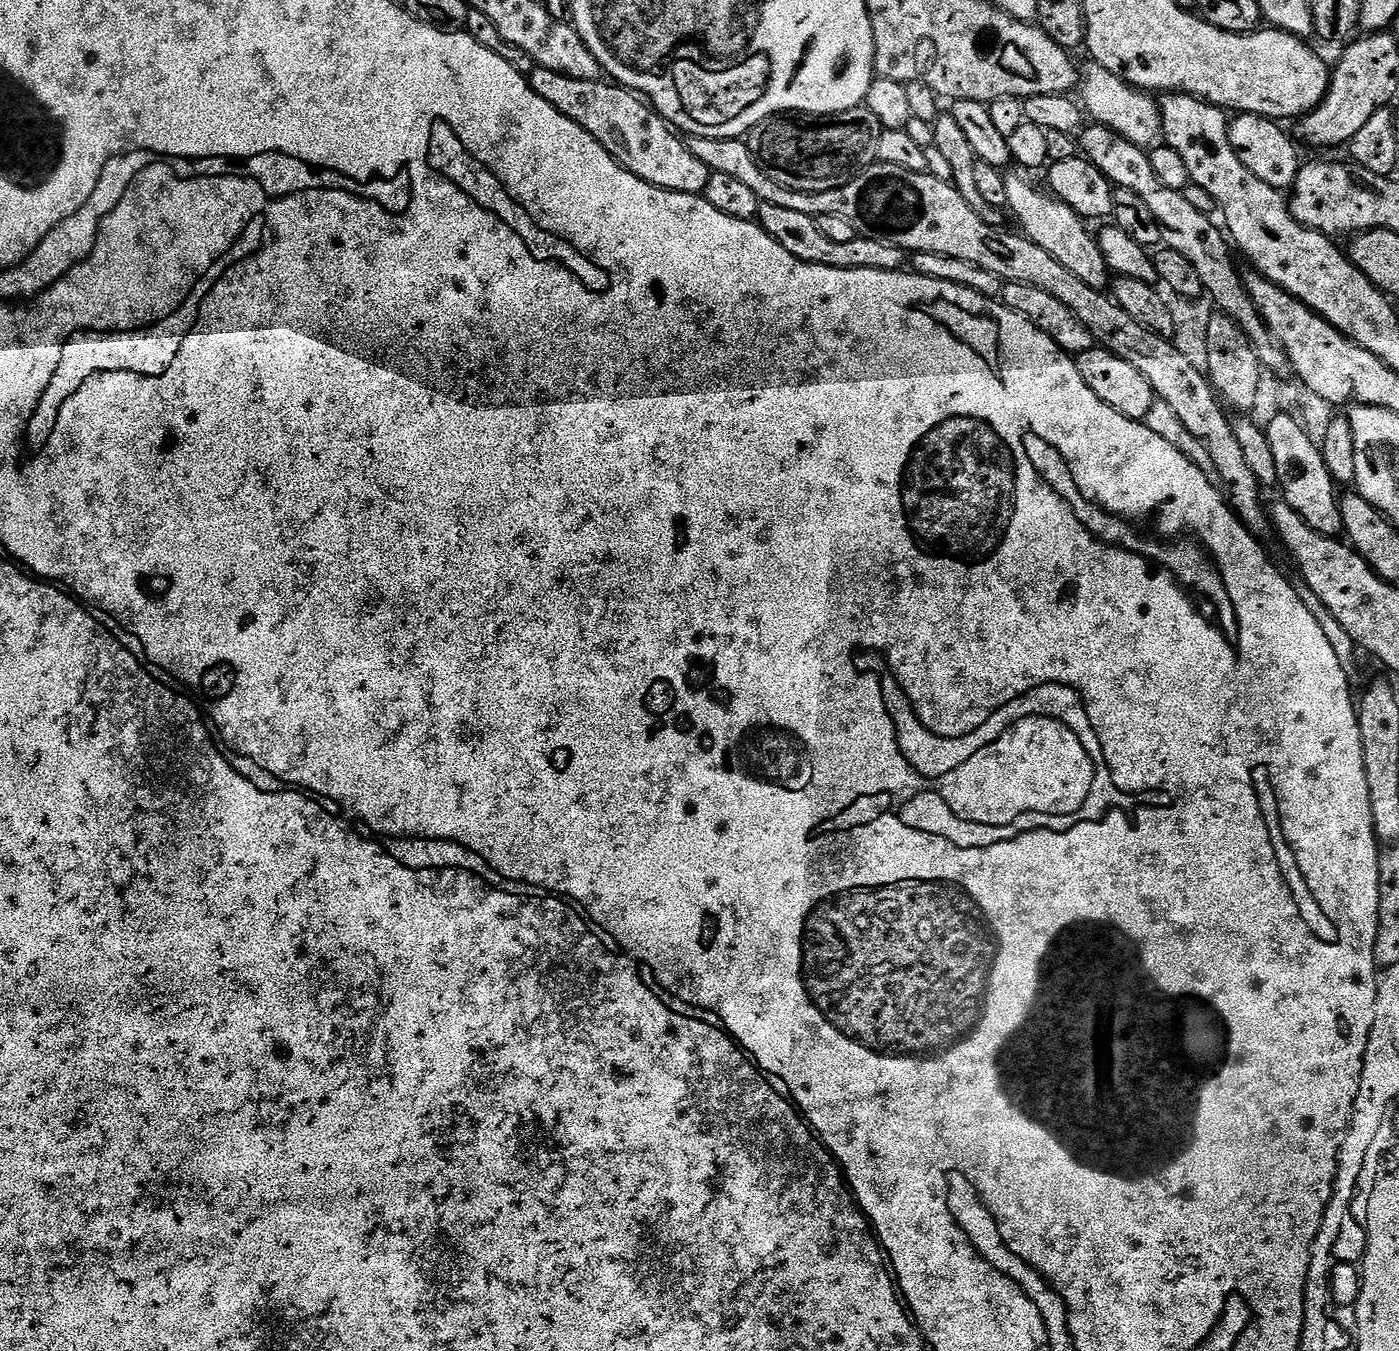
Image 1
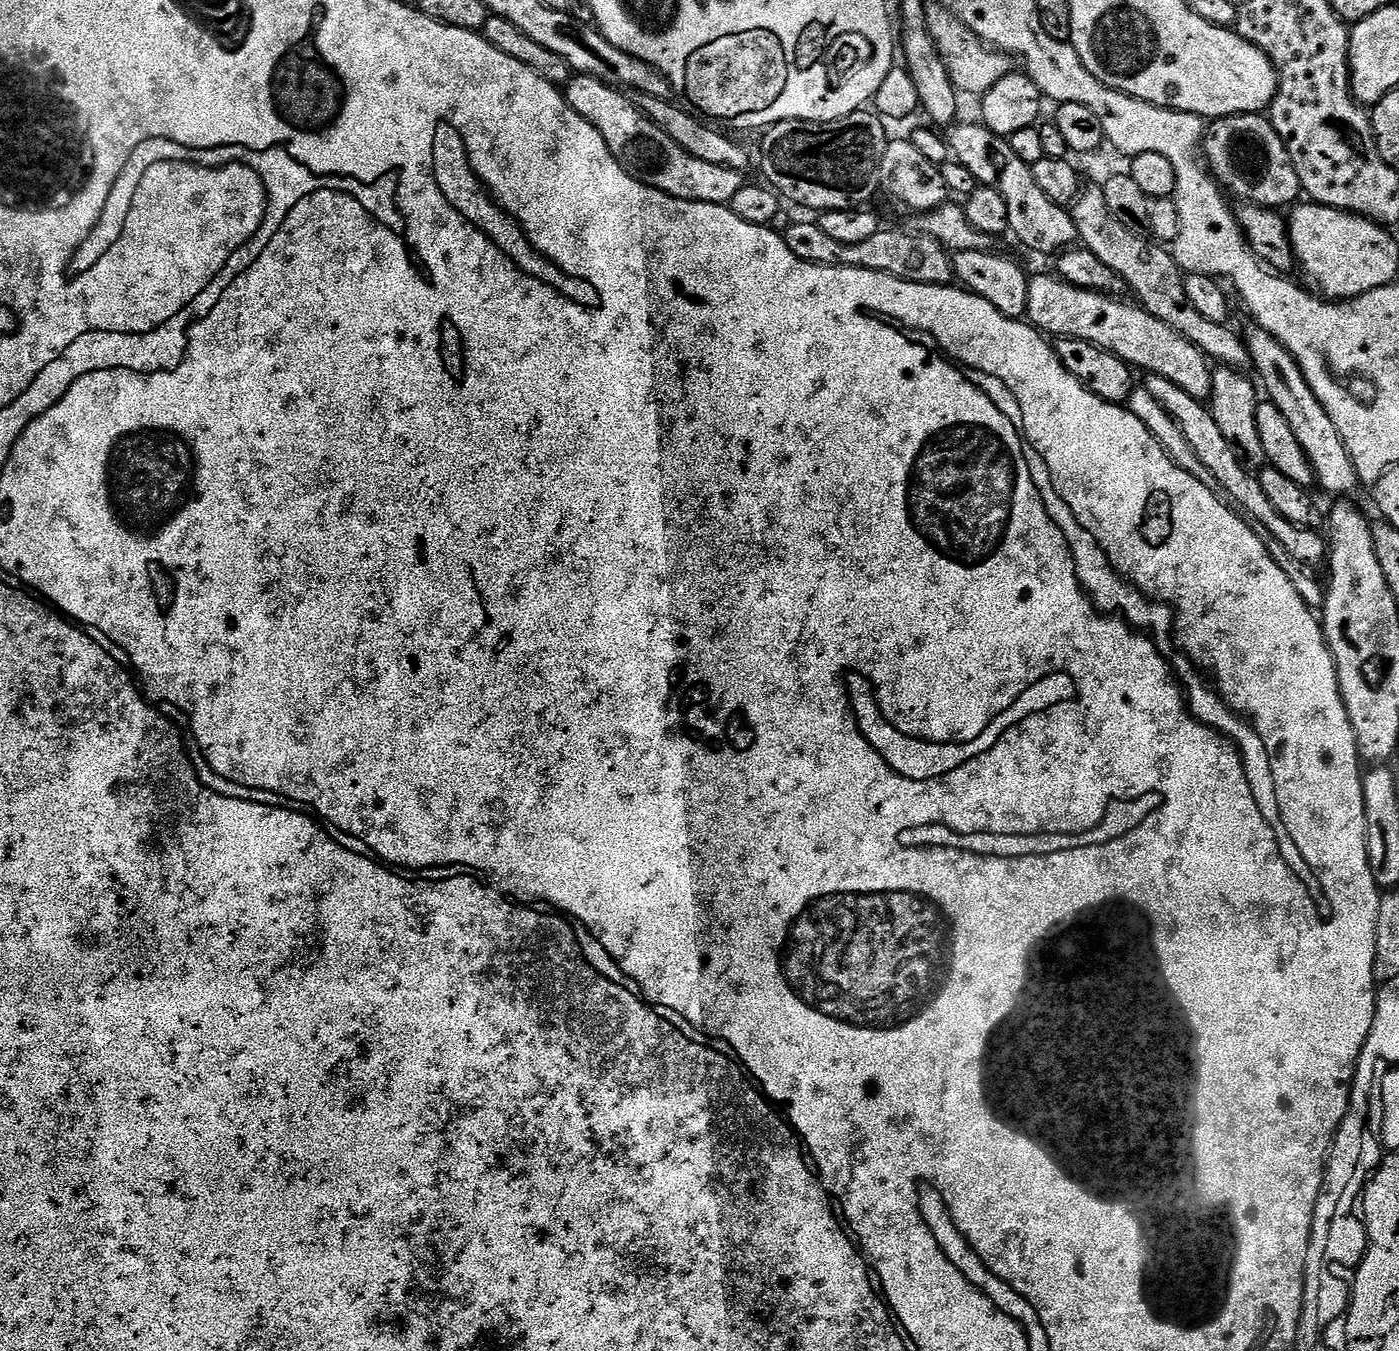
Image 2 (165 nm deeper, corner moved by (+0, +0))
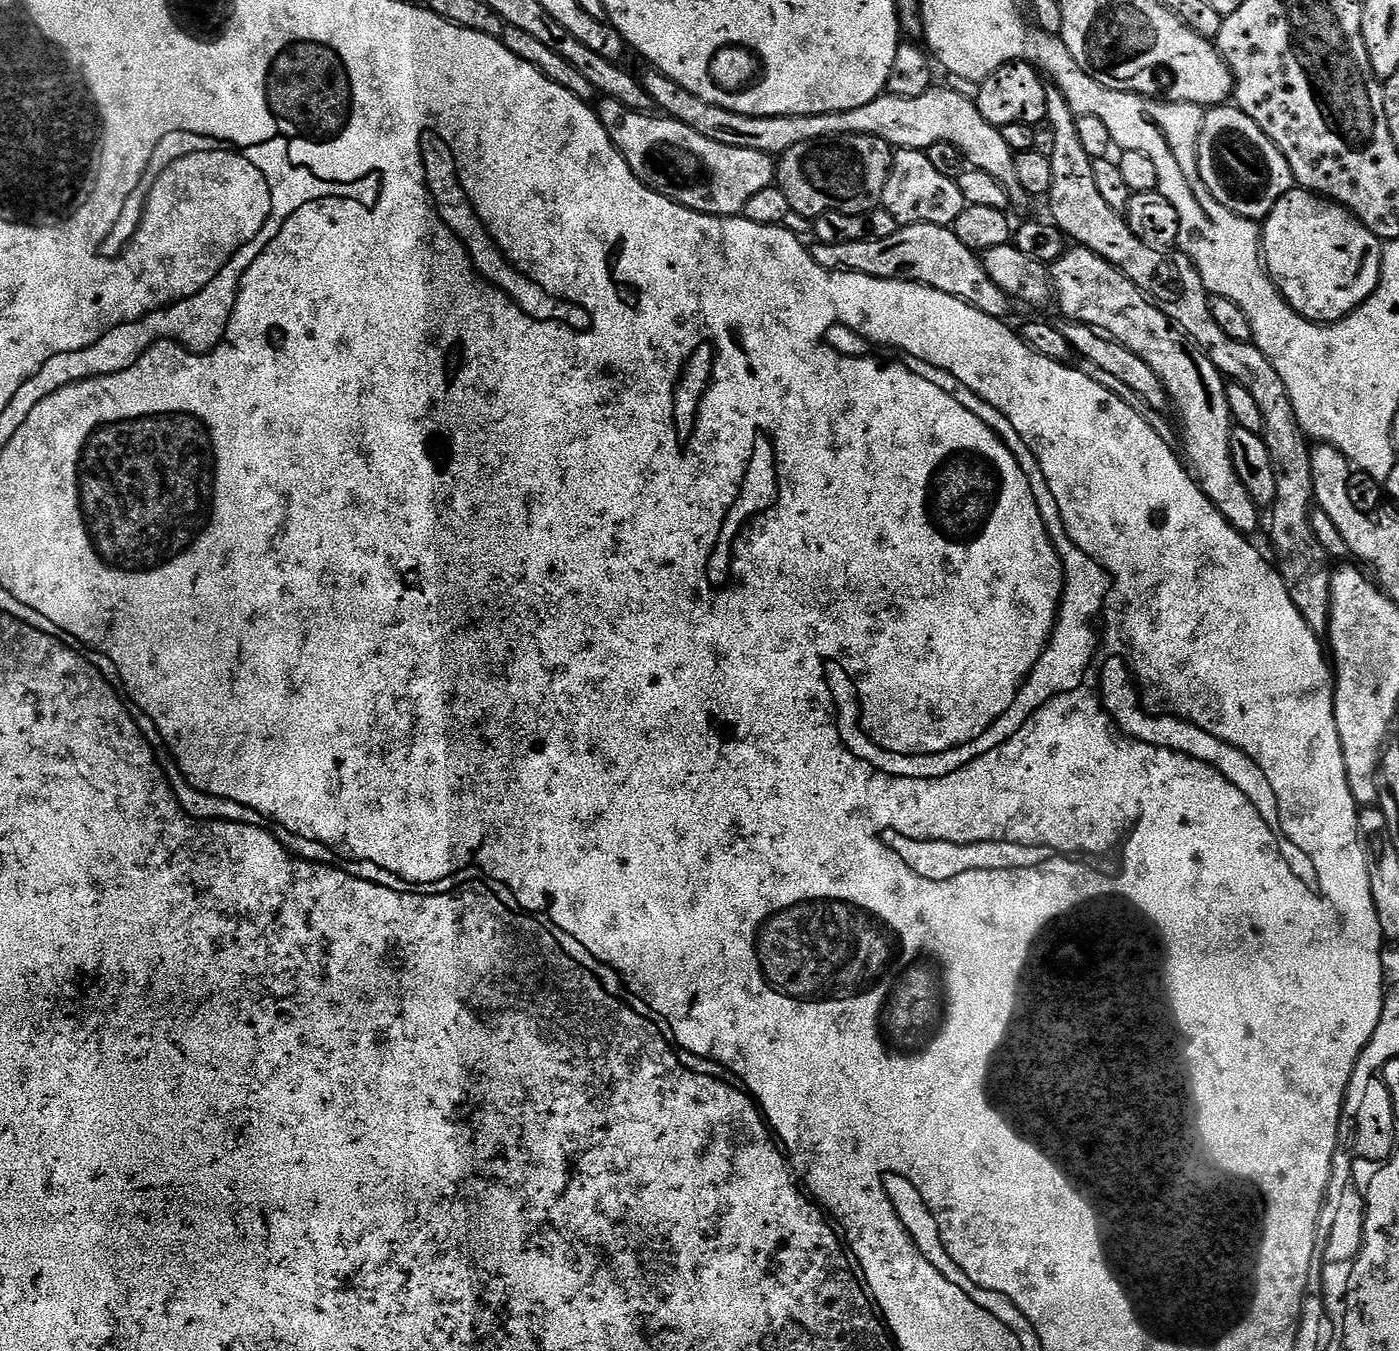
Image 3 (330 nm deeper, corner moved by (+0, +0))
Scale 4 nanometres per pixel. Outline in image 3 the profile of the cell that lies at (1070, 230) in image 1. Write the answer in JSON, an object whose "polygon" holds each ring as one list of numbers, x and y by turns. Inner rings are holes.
{"polygon":[[648,70,648,73,642,76,642,83,653,105,663,115,690,126,690,130,698,130,702,138,722,142,724,146,758,150,770,157,779,158,783,152,790,150,790,146,798,142,859,132,882,138,887,144,892,145,893,149,927,150,938,142,950,142,950,146,958,149,969,165,973,164,978,171,985,172,994,183,1001,184,1014,203,1020,204,1026,200,1026,193,1022,190,1016,173,1016,153,1010,146,1006,146,1006,138,1002,138,1000,129,986,122,986,118,982,118,975,99,968,97,967,100,962,93,955,92,952,88,933,86,926,94,918,94,918,98,881,94,866,102,866,106,858,106,845,112,805,116,751,116,726,110,722,106,714,106,698,98,698,94,690,94,690,90,678,86,678,82,674,82,666,74,655,70]]}

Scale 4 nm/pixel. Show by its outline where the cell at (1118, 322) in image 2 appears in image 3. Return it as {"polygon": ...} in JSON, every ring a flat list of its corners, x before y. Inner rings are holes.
{"polygon":[[1079,246,1069,247,1052,263,1050,271,1054,304,1055,307,1060,307,1065,321,1088,324,1096,331,1103,332,1105,336,1126,346,1126,350,1134,350,1134,354,1138,354,1138,358,1142,358,1142,362,1146,362,1146,366,1150,366,1150,370,1154,370,1154,374,1162,378,1162,386,1168,392,1171,407,1174,412,1176,408,1177,414,1180,415,1178,436,1182,444,1184,440,1182,456,1190,465,1191,471,1195,473,1195,483,1199,484,1210,503,1231,522,1233,528,1245,534,1252,534,1252,531,1260,524,1261,509,1250,498,1246,486,1242,486,1232,465,1230,434,1234,421,1230,414,1230,406,1226,402,1225,377,1221,376,1214,362,1210,362,1210,358,1206,358,1204,352,1193,351,1186,343,1180,329,1175,327,1172,321,1166,318,1166,314,1162,314,1162,310,1158,310,1144,293,1138,291,1134,282,1130,282,1130,278,1123,276,1110,262,1106,262,1090,249]]}

